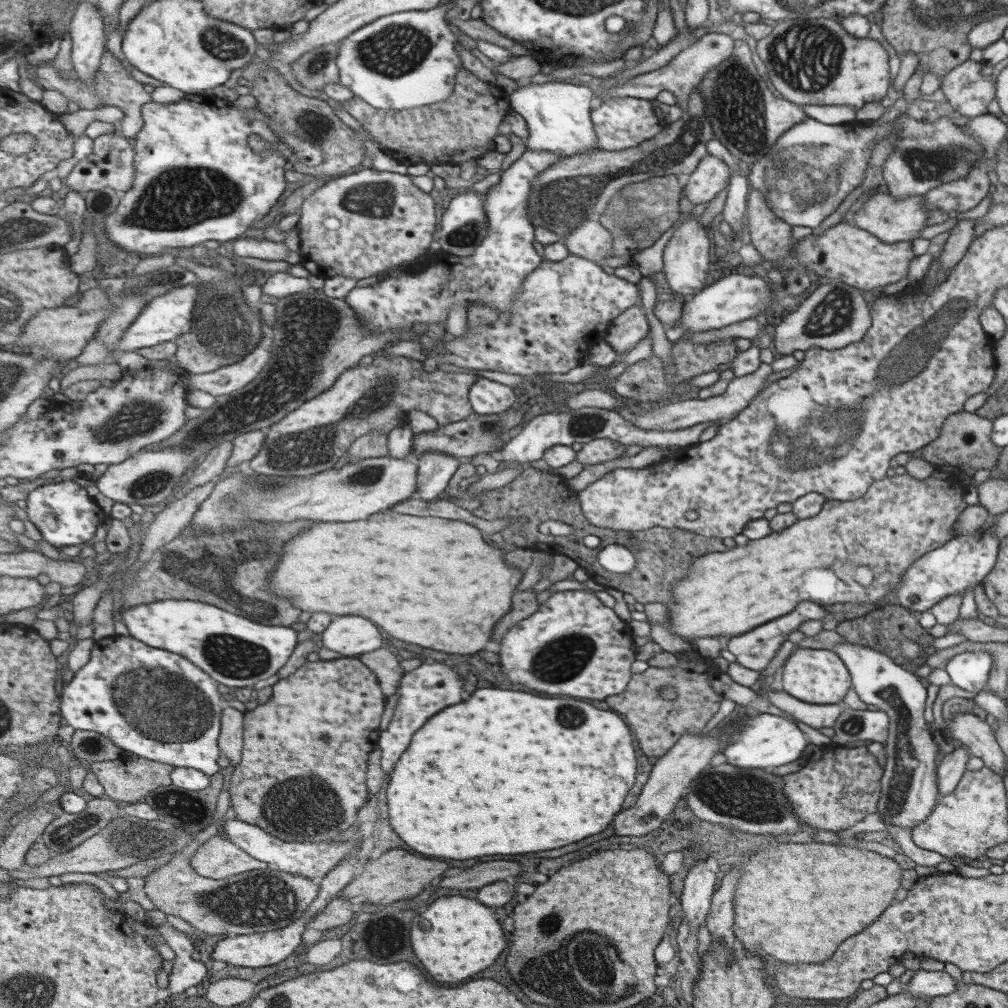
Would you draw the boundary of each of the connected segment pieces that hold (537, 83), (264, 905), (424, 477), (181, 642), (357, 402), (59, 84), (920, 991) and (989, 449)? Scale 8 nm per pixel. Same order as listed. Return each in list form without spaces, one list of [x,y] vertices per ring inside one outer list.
[[[541,78],[519,81],[519,87],[508,95],[508,99],[512,110],[524,118],[528,128],[526,150],[546,150],[568,157],[599,149],[590,119],[593,96],[589,85],[576,81],[549,83],[549,79]]]
[[[215,820],[215,822],[219,826],[211,824],[203,832],[199,832],[192,842],[183,847],[166,865],[159,867],[145,878],[144,890],[158,910],[163,913],[172,913],[173,916],[188,921],[193,927],[197,928],[198,932],[213,936],[217,936],[217,934],[236,936],[269,932],[270,930],[286,928],[291,926],[291,923],[299,920],[309,910],[310,904],[318,898],[318,894],[321,892],[321,885],[316,887],[310,878],[283,872],[268,866],[263,870],[252,870],[225,879],[212,879],[199,874],[193,868],[192,856],[197,849],[212,835],[217,835],[216,830],[221,830],[220,822],[218,820]]]
[[[421,453],[416,455],[418,460],[418,493],[417,498],[433,501],[443,492],[448,480],[460,464],[457,457],[443,453]]]
[[[169,599],[142,604],[125,609],[121,612],[120,617],[127,626],[131,637],[142,640],[143,643],[151,647],[167,649],[168,652],[186,657],[187,660],[205,670],[207,675],[212,676],[221,684],[234,687],[237,690],[253,687],[253,684],[257,684],[261,680],[278,675],[299,645],[297,631],[293,628],[259,624],[249,618],[227,612],[219,606],[201,604],[201,602],[193,602],[193,600]]]
[[[375,354],[371,365],[346,370],[329,391],[308,400],[291,416],[269,428],[261,453],[247,467],[254,472],[281,477],[302,477],[331,470],[360,436],[379,429],[396,427],[395,416],[407,410],[421,410],[438,425],[465,420],[474,413],[469,392],[478,377],[470,373],[426,372],[420,362],[409,357]]]
[[[107,51],[102,56],[102,65],[96,76],[94,84],[86,84],[76,74],[72,72],[62,72],[54,61],[49,63],[39,63],[34,69],[37,82],[45,89],[57,90],[65,96],[68,102],[75,102],[81,109],[93,110],[99,106],[115,105],[124,110],[125,116],[119,123],[120,134],[127,138],[136,138],[143,130],[144,116],[142,115],[142,105],[153,102],[153,96],[145,90],[144,84],[137,82],[131,77],[131,69],[127,68],[126,62],[119,60],[113,52]]]
[[[915,970],[915,975],[909,979],[901,992],[909,993],[914,997],[929,998],[945,995],[956,988],[955,980],[944,971]]]
[[[954,412],[949,414],[941,426],[939,438],[935,438],[926,444],[923,452],[917,455],[922,456],[926,462],[932,465],[939,464],[939,466],[949,465],[955,466],[960,470],[961,466],[970,467],[975,470],[983,468],[989,470],[991,466],[998,462],[1001,448],[990,439],[992,429],[992,421],[987,418],[981,418],[975,413]]]

